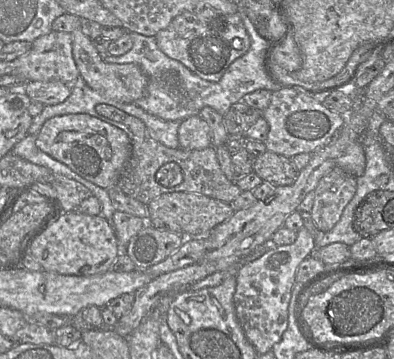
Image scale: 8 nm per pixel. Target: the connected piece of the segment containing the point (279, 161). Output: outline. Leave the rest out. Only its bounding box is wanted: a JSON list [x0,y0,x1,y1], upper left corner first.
[253,150,298,186]

